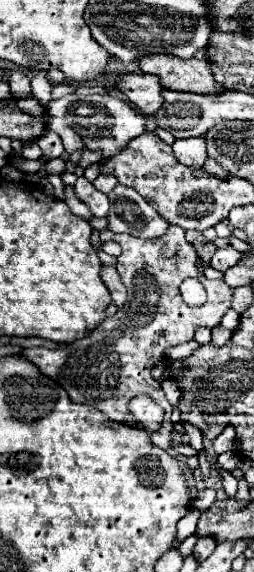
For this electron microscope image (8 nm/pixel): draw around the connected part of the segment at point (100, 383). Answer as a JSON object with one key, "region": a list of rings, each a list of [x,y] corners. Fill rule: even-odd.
{"region":[[[171,226],[171,232],[159,240],[143,240],[107,230],[101,232],[101,240],[113,240],[121,244],[123,254],[117,258],[117,272],[121,282],[127,286],[127,302],[117,310],[115,316],[109,318],[109,334],[101,324],[81,340],[73,340],[53,350],[27,348],[23,350],[23,356],[27,356],[27,360],[31,360],[45,376],[61,382],[71,400],[95,406],[113,422],[137,424],[127,404],[133,400],[133,396],[151,396],[167,412],[167,420],[163,420],[161,428],[151,434],[151,440],[155,446],[169,450],[173,430],[169,420],[171,404],[167,402],[161,384],[151,378],[151,366],[155,366],[157,360],[165,356],[165,348],[189,342],[197,326],[215,328],[223,314],[231,308],[233,290],[221,280],[207,280],[203,276],[203,272],[197,268],[199,256],[185,240],[185,230],[179,226]],[[185,278],[197,278],[203,282],[207,290],[205,304],[191,308],[183,302],[179,286]]]}

